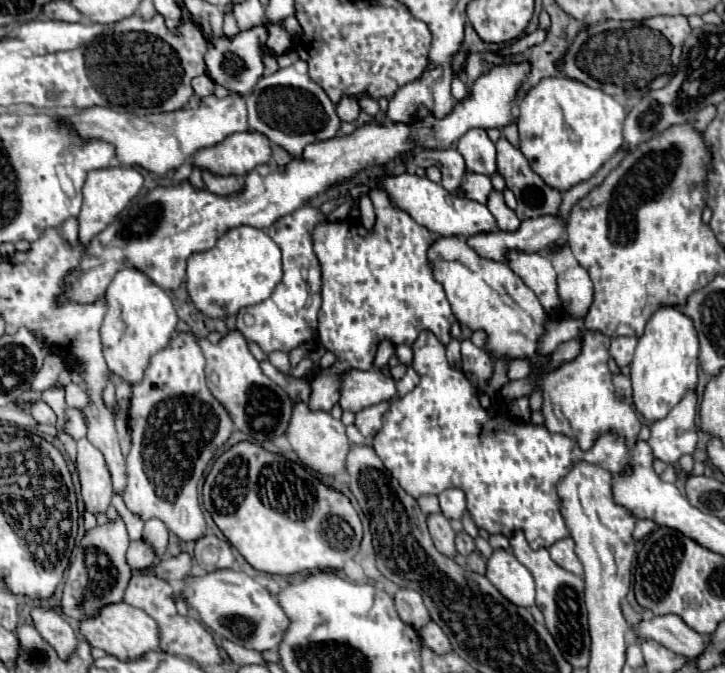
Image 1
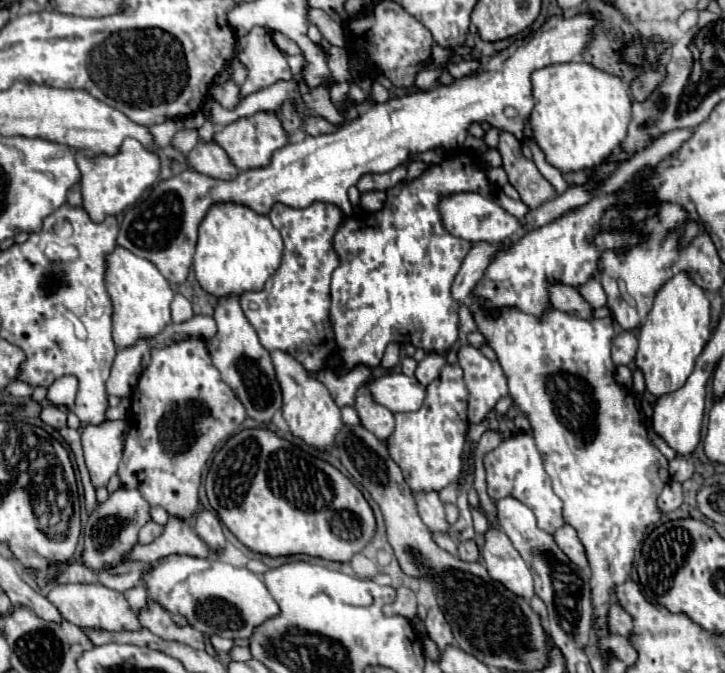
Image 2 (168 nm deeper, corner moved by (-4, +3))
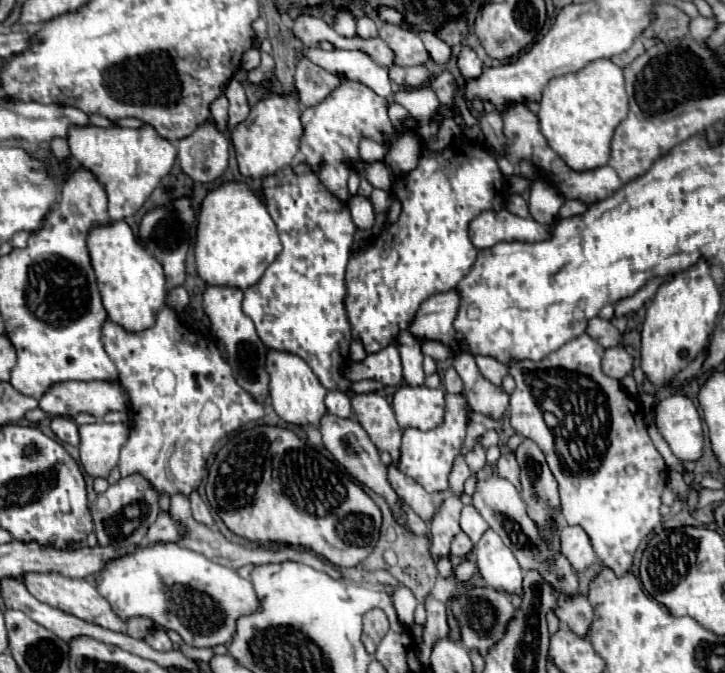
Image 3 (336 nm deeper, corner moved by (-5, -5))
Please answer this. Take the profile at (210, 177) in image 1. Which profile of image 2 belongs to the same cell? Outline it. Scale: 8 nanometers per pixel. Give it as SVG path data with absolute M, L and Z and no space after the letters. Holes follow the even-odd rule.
M199 141L195 145L195 149L191 153L187 153L187 161L195 171L209 175L213 179L229 181L239 175L239 169L229 161L225 151L213 141L209 141L209 143Z

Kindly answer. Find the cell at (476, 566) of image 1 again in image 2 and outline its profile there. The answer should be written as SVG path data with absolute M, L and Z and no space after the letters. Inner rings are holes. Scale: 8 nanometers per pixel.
M475 541L459 543L459 557L463 561L479 561L479 549L477 549Z

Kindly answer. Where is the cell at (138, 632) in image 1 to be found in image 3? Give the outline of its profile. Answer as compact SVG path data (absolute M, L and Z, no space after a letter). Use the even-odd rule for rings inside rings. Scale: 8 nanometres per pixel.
M24 573L22 581L26 585L26 589L42 603L50 605L50 607L58 607L66 613L72 613L80 619L86 619L88 623L100 625L100 627L110 627L110 631L118 631L118 633L126 633L126 623L122 623L114 611L110 611L110 603L106 603L106 599L102 599L102 595L98 595L96 587L88 581L88 579L74 579L74 577L66 577L60 573Z

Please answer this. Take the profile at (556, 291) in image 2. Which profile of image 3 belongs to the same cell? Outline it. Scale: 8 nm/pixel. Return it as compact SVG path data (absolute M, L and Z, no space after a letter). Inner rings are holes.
M600 317L594 319L594 323L590 323L588 335L602 343L602 347L616 347L618 343L622 343L622 333L610 321L604 321Z

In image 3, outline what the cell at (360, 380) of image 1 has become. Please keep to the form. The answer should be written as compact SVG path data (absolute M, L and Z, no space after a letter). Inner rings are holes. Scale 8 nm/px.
M400 387L394 393L394 413L398 419L398 425L402 429L414 427L420 431L430 431L438 425L444 423L444 413L446 413L446 393L442 389L430 389L430 387Z

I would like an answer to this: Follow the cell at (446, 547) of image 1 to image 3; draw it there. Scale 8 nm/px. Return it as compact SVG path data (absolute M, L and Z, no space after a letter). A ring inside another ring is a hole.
M392 463L388 465L388 483L424 521L430 521L434 511L438 509L438 503L442 503L442 499L448 497L448 493L428 493L428 491L424 491L422 485L418 485L414 479L400 473L398 467L392 465Z

